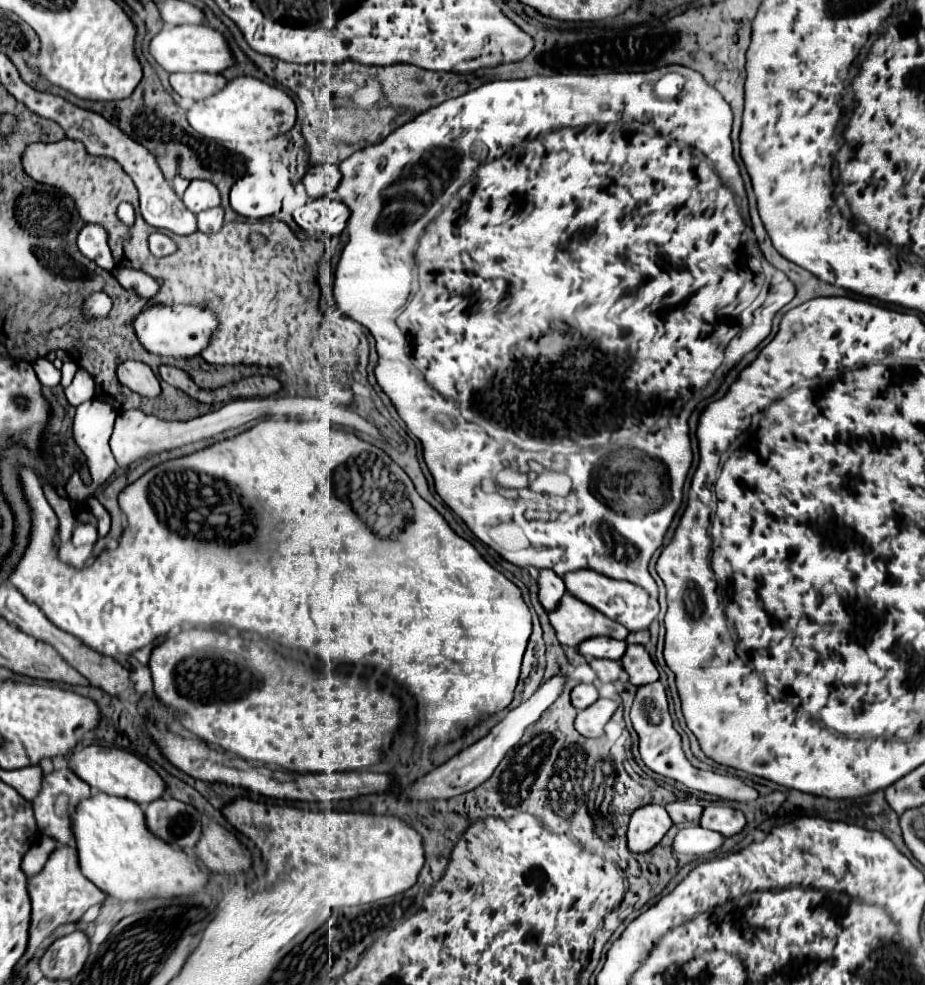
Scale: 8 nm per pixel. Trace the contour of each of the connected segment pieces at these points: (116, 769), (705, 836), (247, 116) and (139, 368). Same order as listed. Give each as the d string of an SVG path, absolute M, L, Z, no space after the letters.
M93 744L93 746L87 746L79 752L75 752L71 756L71 762L73 762L75 774L81 780L85 780L93 790L99 790L99 792L105 792L111 796L123 796L137 804L149 804L149 802L161 798L167 788L163 778L145 760L141 760L139 756L125 752L121 748Z
M693 826L693 828L685 828L677 834L673 848L681 854L703 856L703 854L711 854L717 848L721 848L723 842L725 842L725 836L717 834L715 830Z
M235 78L231 80L221 92L199 100L187 110L189 124L203 136L219 142L233 142L233 144L249 144L249 142L264 142L279 134L289 132L297 120L297 108L293 98L267 82L257 78Z
M127 360L123 364L119 364L117 368L117 378L121 380L121 384L129 386L133 392L147 396L147 398L157 398L161 394L161 386L157 376L151 372L151 368L143 362L135 362L135 360Z

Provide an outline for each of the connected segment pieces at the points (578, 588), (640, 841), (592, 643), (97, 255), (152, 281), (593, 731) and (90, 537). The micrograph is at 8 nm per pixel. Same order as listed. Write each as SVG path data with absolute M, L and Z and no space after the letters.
M577 570L577 572L569 572L565 574L565 586L567 592L573 594L575 598L579 598L581 602L593 606L595 610L603 612L607 618L623 624L629 632L637 632L637 630L645 630L649 628L649 624L657 618L659 614L659 602L651 600L649 594L629 582L621 582L621 580L611 580L607 576L595 574L593 570Z
M647 804L633 812L627 840L631 852L647 852L651 850L671 828L671 818L661 804Z
M591 638L579 644L579 652L585 658L609 658L609 660L621 660L625 654L627 642L619 642L613 638Z
M87 224L77 238L77 246L83 256L93 260L97 266L105 270L113 270L115 262L107 244L107 230L101 228L101 224Z
M121 266L113 270L113 276L121 282L123 288L133 288L139 296L143 294L145 298L153 298L163 284L163 280L157 280L149 274L129 274L129 268L121 268Z
M599 698L589 708L579 710L579 714L575 718L575 728L581 732L581 736L597 738L597 736L603 734L603 728L609 722L609 718L615 714L615 710L617 710L615 700Z
M77 524L73 530L73 544L95 544L97 528L93 524Z

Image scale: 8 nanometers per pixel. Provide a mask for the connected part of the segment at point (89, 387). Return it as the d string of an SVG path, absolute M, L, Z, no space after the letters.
M79 366L79 368L77 368L77 372L75 372L73 382L65 388L65 396L67 396L69 404L79 406L81 402L91 400L91 398L93 398L93 394L95 394L93 378L91 378L91 374L89 374L87 370L83 370L83 368Z

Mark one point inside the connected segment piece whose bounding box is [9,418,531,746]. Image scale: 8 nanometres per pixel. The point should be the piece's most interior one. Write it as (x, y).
(247, 532)

